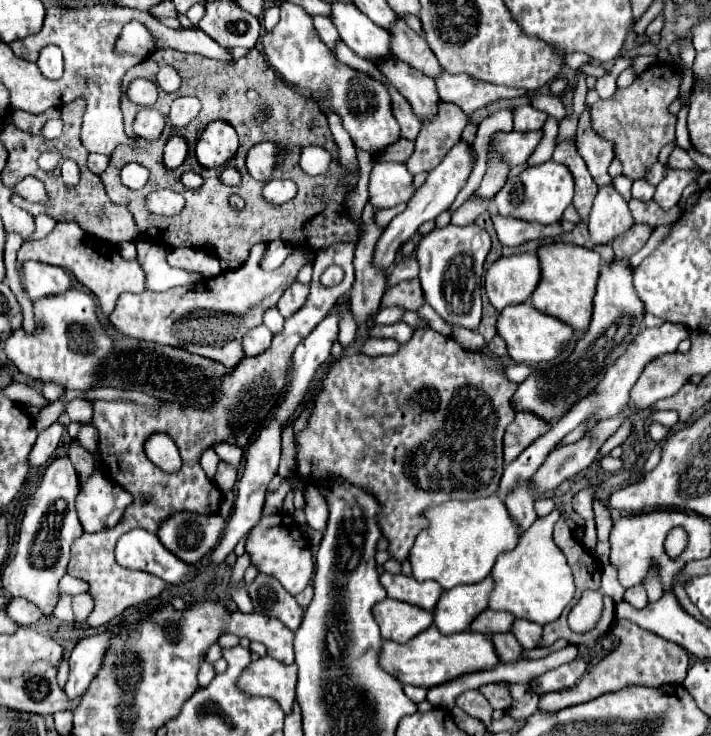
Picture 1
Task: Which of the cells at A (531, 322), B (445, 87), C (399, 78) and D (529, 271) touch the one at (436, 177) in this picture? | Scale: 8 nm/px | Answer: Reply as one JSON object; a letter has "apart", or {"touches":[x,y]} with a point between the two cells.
{"A":"apart","B":"apart","C":"apart","D":"apart"}

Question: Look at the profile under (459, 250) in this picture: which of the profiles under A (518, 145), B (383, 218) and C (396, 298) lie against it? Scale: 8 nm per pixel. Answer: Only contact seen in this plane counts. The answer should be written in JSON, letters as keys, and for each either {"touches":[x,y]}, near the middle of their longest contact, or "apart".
{"A":"apart","B":"apart","C":{"touches":[421,289]}}

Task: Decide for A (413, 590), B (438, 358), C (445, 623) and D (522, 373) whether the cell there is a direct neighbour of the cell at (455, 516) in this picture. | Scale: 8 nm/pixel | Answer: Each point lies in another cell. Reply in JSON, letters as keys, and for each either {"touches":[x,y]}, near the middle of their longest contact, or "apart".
{"A":{"touches":[428,579]},"B":{"touches":[438,505]},"C":{"touches":[467,584]},"D":"apart"}

